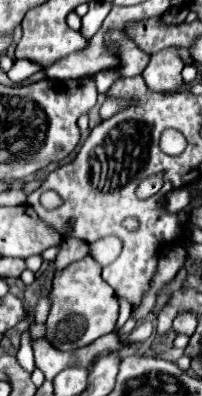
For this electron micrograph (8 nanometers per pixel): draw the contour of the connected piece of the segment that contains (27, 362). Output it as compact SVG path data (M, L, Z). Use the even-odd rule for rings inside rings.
M26 332L22 336L22 344L20 344L20 350L16 352L16 358L20 360L20 366L26 370L26 372L32 372L36 368L34 364L34 354L32 354L32 346L30 346L30 332Z

